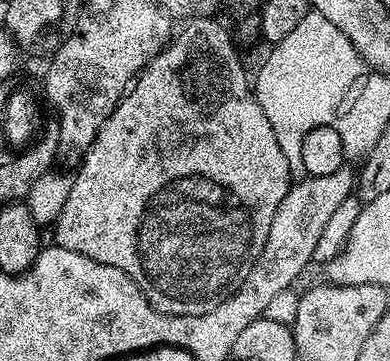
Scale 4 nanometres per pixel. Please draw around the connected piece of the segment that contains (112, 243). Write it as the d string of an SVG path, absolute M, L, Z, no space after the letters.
M204 17L184 22L171 42L157 53L157 57L147 62L147 66L139 72L123 100L101 125L97 137L82 156L83 164L80 165L79 172L74 172L65 209L61 209L53 225L54 242L58 246L73 249L73 253L81 253L85 257L93 257L93 261L101 261L101 265L113 265L113 269L121 269L121 273L129 276L141 289L141 293L145 293L148 301L166 315L204 315L217 309L217 305L221 305L238 291L262 255L269 237L269 227L273 225L277 209L281 201L285 201L287 191L293 185L293 169L285 153L281 153L281 145L277 145L277 133L273 133L273 125L269 125L265 109L261 109L255 99L252 80L249 75L247 79L247 71L239 60L239 53L231 41L230 33L217 20L215 17Z

